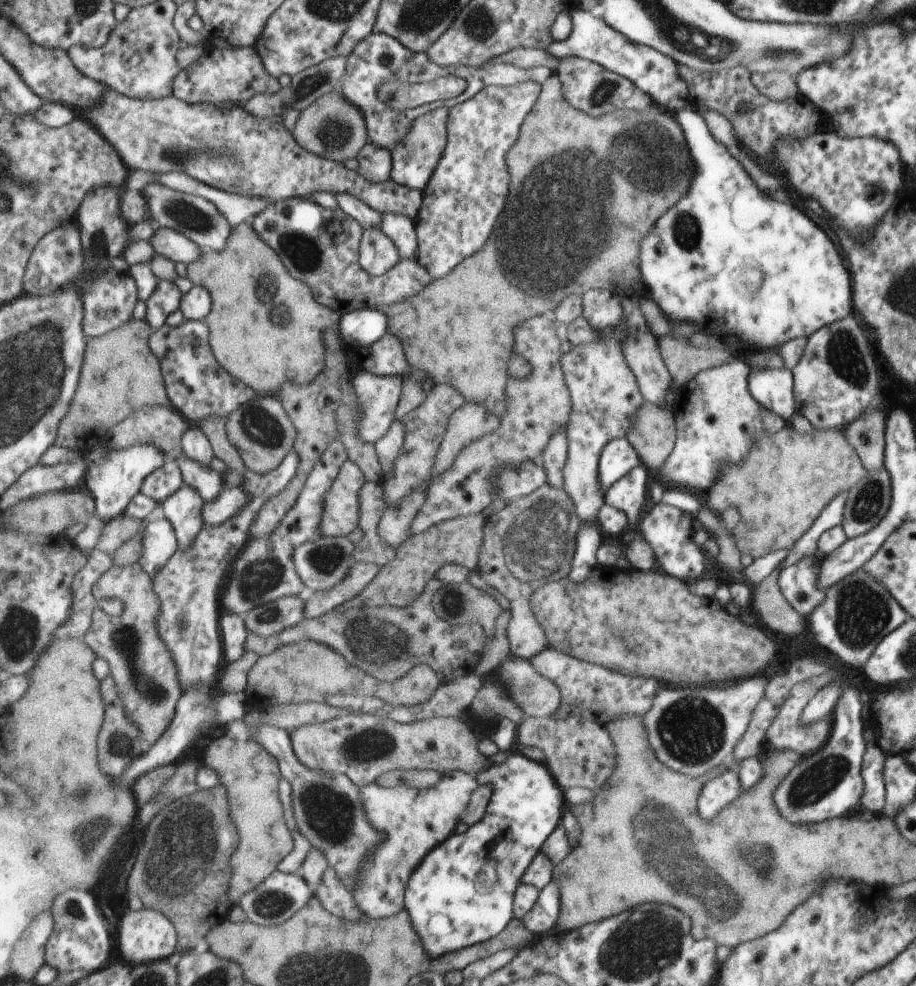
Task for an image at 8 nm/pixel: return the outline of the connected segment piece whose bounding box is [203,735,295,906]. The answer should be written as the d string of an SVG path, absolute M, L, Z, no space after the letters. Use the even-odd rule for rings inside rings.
M233 736L213 739L204 751L206 766L215 768L223 786L228 790L230 811L240 836L239 848L233 856L232 900L234 905L253 888L263 884L281 860L295 849L295 840L285 822L284 808L280 800L282 775L277 758L258 741L241 742Z

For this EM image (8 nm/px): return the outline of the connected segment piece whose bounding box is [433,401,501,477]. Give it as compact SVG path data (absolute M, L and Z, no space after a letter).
M466 402L451 418L449 430L439 451L433 474L435 477L451 468L455 458L463 448L467 448L477 438L483 438L501 426L501 418L495 414L487 414L485 406Z

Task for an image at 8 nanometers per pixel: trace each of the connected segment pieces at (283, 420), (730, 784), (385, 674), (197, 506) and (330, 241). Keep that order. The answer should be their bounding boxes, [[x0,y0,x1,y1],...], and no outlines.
[[226,393,300,474],[696,770,743,823],[245,580,489,683],[163,486,206,552],[251,197,432,313]]

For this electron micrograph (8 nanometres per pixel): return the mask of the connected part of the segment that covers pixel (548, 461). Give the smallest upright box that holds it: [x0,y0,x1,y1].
[541,428,569,488]

